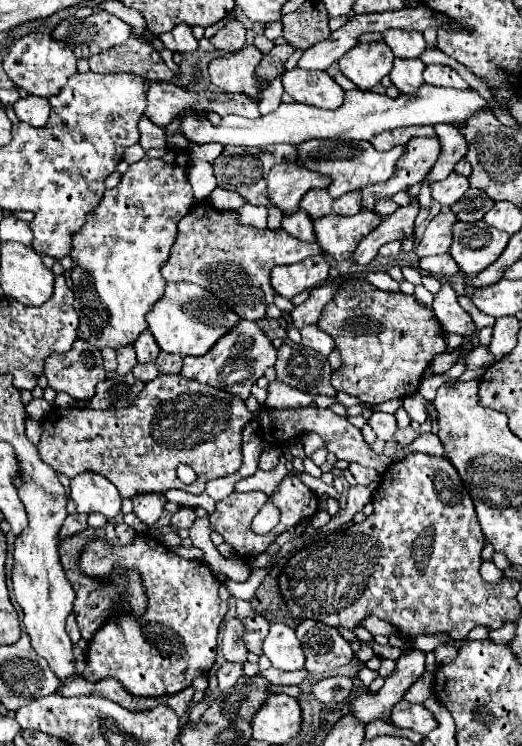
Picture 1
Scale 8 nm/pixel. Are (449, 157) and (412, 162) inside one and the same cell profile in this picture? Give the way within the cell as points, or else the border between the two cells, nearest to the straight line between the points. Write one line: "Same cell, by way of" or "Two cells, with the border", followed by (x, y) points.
Two cells, with the border (425, 181), (427, 175), (431, 172), (433, 165), (437, 162), (437, 159), (441, 154), (441, 142), (438, 138), (438, 135), (436, 134)

